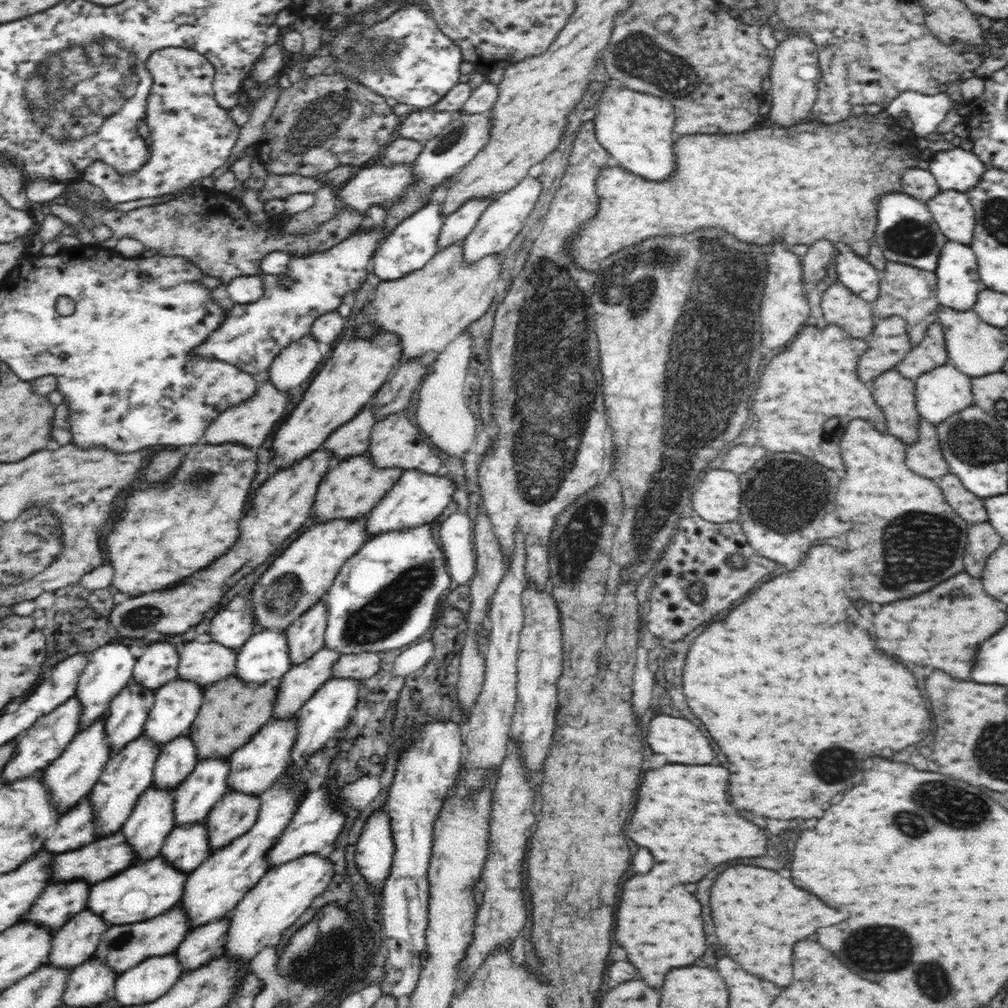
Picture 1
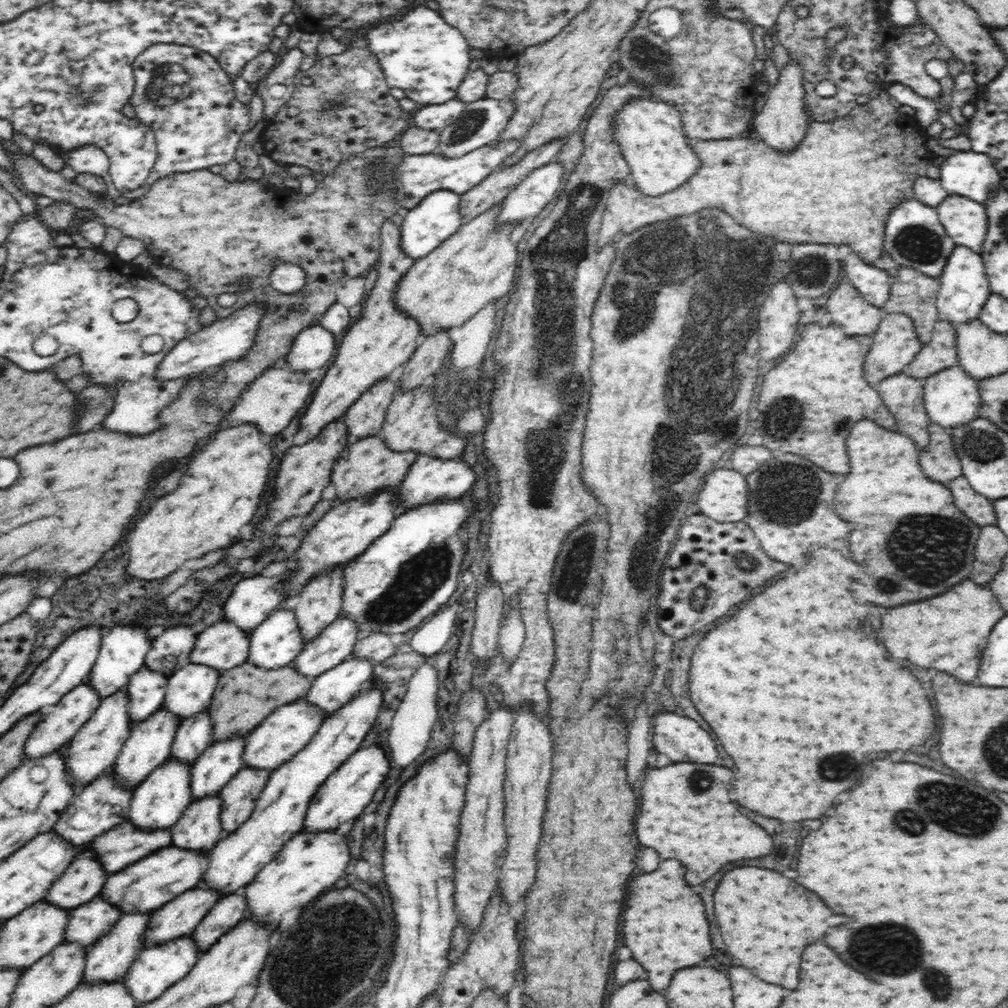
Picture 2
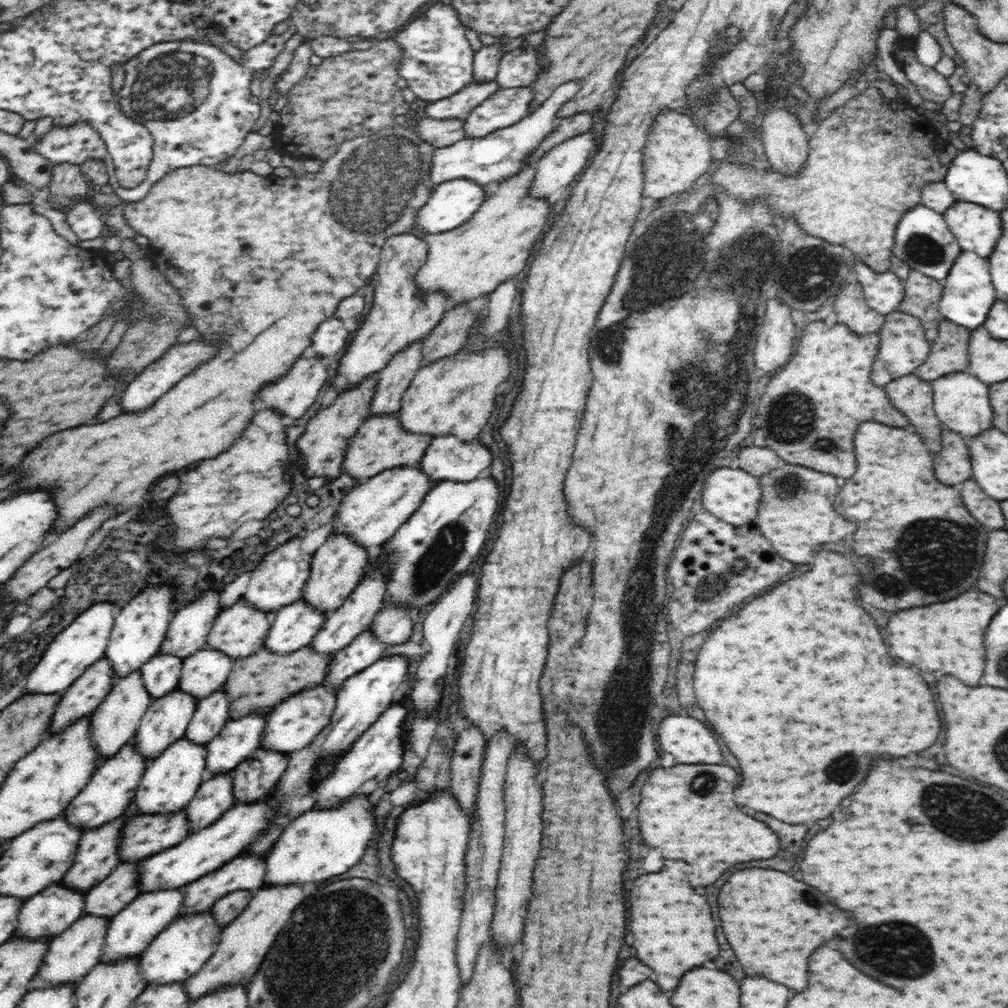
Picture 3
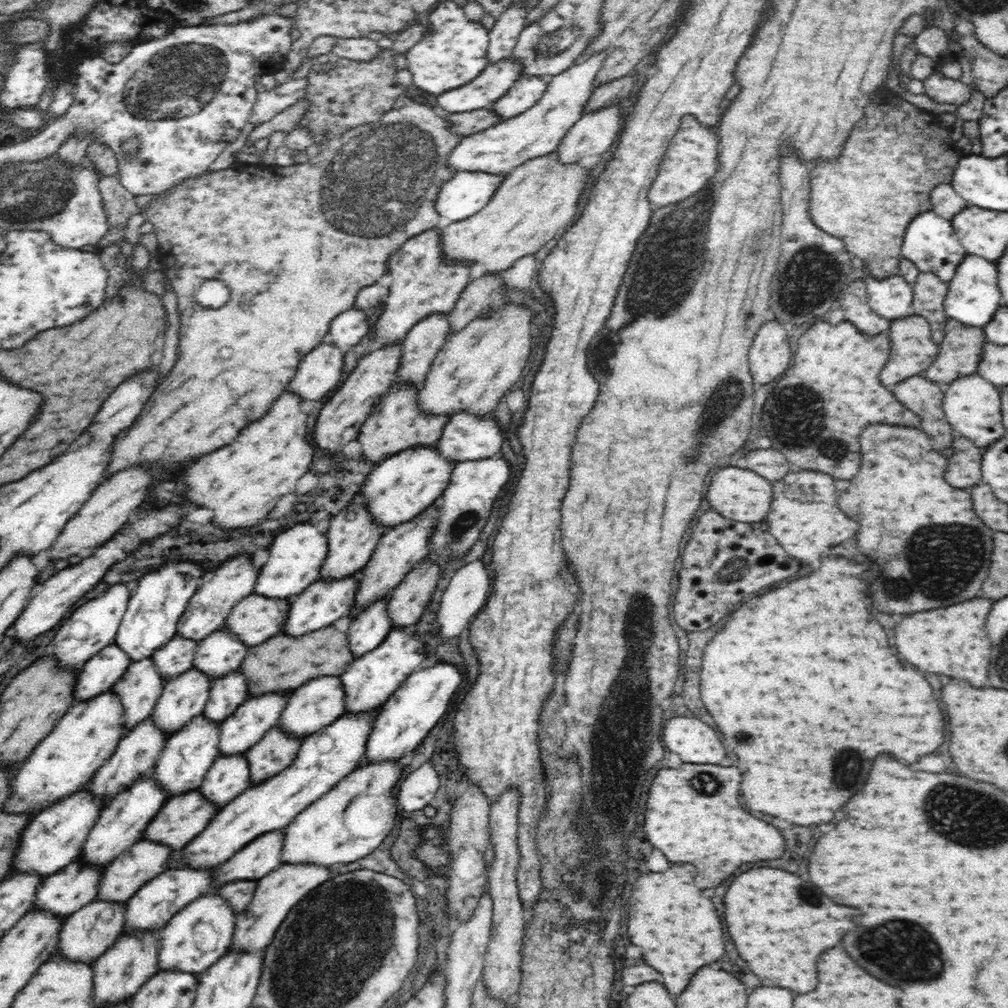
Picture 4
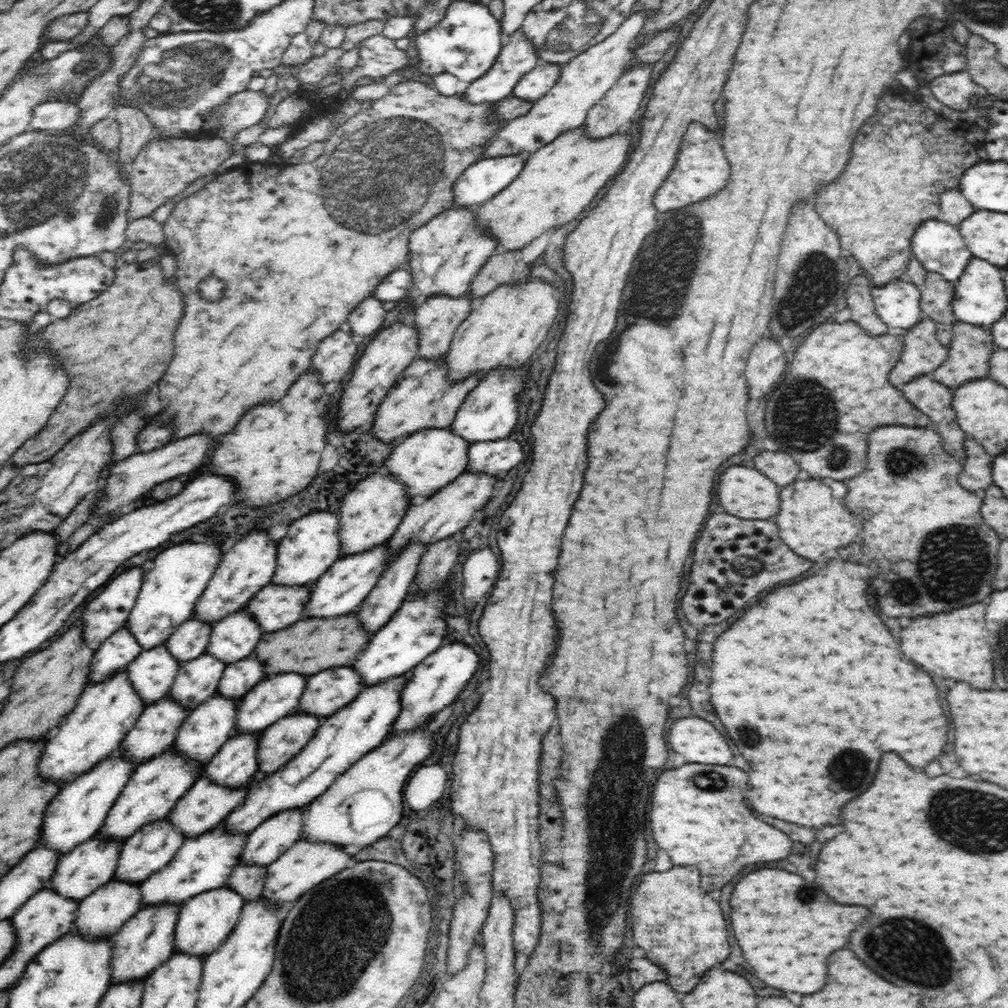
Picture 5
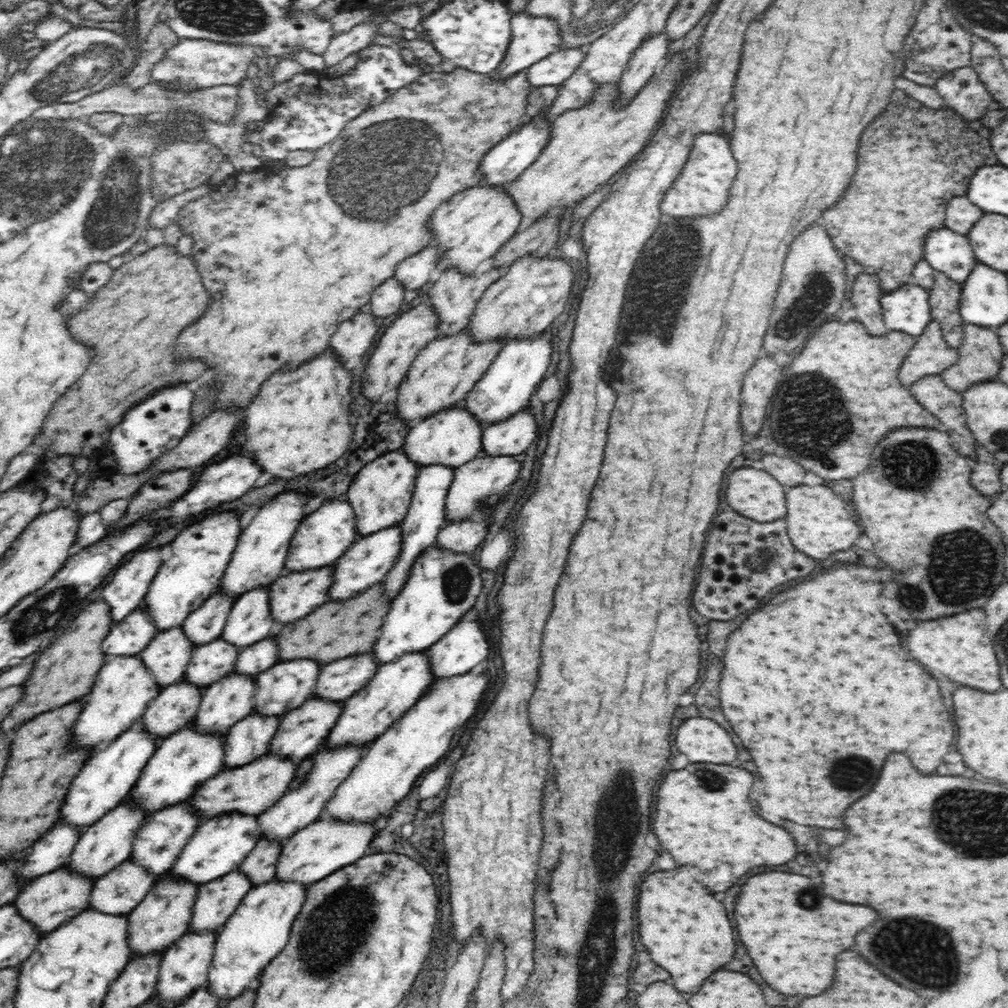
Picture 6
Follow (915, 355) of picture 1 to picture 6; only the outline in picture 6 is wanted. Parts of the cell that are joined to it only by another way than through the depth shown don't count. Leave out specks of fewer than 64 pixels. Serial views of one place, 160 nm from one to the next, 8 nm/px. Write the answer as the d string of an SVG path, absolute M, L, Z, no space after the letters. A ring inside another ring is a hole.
M965 322L961 329L963 339L962 346L958 347L958 362L942 372L944 382L959 393L973 384L998 380L1004 356L996 332Z

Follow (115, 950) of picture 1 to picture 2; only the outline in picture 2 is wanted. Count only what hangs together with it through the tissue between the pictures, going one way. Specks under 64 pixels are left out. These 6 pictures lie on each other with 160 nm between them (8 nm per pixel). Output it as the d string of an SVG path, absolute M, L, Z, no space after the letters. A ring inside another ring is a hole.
M196 886L153 911L147 924L143 946L164 944L192 934L210 909L222 898L211 888Z

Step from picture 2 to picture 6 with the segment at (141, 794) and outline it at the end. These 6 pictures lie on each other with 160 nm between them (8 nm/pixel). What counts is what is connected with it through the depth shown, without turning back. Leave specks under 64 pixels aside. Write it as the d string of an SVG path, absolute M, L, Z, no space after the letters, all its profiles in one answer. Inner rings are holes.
M236 672L220 678L218 682L204 688L199 709L193 718L193 726L200 734L226 735L236 722L253 712L253 696L256 692L254 676L238 675Z

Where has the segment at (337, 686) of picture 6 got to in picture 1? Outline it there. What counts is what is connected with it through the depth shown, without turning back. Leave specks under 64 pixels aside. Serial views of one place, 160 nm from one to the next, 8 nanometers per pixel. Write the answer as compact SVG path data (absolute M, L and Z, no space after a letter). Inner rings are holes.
M297 717L266 723L250 740L237 748L228 758L230 770L227 778L229 790L260 796L287 772L287 766L297 739Z

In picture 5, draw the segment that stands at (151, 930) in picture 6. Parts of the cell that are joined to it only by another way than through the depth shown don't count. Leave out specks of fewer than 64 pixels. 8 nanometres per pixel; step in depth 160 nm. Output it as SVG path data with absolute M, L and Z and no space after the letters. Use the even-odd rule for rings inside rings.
M160 904L141 907L126 924L110 938L113 941L113 957L110 961L111 984L147 978L174 953L174 935L180 904Z

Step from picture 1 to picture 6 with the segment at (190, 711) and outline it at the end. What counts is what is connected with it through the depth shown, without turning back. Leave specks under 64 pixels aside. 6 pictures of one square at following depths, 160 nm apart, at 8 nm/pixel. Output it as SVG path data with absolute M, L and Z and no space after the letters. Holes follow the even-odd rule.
M270 586L252 590L239 597L226 619L221 639L240 650L256 644L275 632L275 620L270 612Z

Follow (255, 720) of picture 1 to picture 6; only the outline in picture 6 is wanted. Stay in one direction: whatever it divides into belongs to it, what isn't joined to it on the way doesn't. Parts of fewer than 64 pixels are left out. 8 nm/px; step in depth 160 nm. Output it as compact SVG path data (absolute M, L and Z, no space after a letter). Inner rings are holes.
M383 582L378 583L348 601L342 603L326 601L323 606L316 608L308 616L277 626L274 635L278 647L278 660L284 662L310 659L320 665L371 652L391 605L391 602L384 597Z

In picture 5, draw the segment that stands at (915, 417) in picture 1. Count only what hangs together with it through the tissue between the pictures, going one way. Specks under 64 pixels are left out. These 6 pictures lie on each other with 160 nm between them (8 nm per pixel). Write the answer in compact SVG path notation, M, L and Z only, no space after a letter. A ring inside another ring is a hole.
M926 376L916 378L902 386L902 394L912 402L920 412L930 417L930 428L934 428L944 440L944 446L958 448L968 436L958 428L957 418L952 408L953 389L934 382Z

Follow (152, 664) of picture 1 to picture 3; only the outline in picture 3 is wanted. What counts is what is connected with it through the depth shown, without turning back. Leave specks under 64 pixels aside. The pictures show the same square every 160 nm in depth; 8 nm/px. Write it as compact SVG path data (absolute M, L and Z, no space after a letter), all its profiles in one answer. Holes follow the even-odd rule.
M207 591L196 596L194 602L181 607L172 617L158 653L184 660L205 648L206 637L222 612L221 594L222 591Z

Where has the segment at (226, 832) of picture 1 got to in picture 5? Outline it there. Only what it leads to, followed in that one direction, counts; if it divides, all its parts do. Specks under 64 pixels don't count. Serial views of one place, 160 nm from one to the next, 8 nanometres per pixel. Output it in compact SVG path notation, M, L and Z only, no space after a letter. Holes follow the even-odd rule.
M298 712L265 728L258 741L259 772L276 772L306 746L320 726L320 717Z

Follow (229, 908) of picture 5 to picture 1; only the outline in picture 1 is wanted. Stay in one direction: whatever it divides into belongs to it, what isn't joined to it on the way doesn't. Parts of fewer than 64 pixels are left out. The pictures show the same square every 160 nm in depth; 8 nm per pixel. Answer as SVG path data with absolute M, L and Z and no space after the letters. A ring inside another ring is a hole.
M175 953L146 958L118 976L115 999L122 1007L153 1002L166 994L183 974Z

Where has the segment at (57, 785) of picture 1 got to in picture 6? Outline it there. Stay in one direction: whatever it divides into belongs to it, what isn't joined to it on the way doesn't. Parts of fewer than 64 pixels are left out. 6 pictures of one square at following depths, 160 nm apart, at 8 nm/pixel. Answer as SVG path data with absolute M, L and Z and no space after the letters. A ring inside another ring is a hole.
M176 626L174 628L168 628L162 632L157 632L156 636L149 642L148 646L142 650L139 654L140 658L146 665L148 673L150 673L157 682L160 688L170 686L179 682L190 664L192 659L192 649L196 647L186 638L183 628Z

